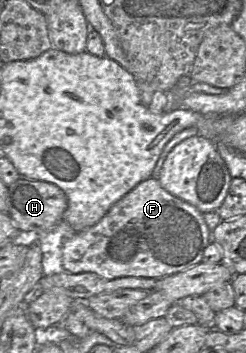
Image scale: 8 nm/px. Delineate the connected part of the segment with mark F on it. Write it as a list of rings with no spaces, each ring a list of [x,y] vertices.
[[[157,178],[140,182],[117,201],[95,225],[74,233],[63,244],[62,265],[71,274],[95,273],[105,279],[142,277],[160,279],[202,262],[204,249],[212,240],[203,213],[167,192]]]

